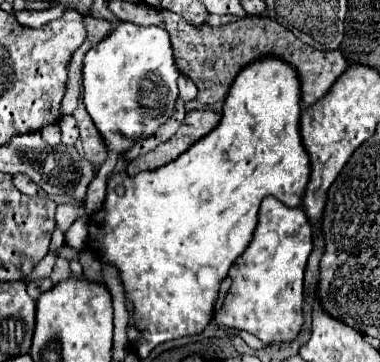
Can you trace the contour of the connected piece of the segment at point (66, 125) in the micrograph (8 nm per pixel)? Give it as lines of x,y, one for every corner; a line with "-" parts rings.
73,115
63,117
63,119
59,121
59,127
61,127
61,133
63,133
63,145
73,147
73,143
75,143
77,137
79,137
79,127
77,127

